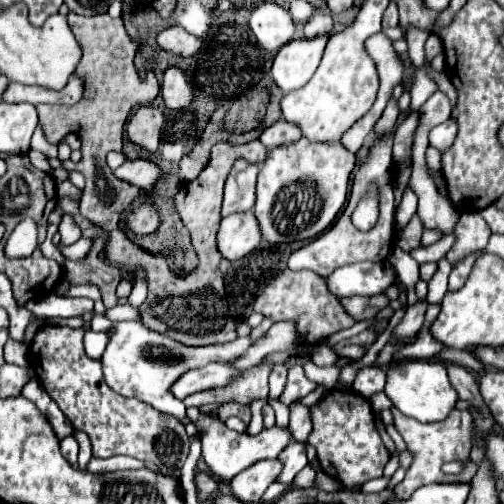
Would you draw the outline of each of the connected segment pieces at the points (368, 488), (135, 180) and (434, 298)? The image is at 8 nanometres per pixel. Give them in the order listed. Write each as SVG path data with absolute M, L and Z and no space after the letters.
M380 477L380 479L370 479L370 481L366 481L362 487L360 487L360 491L364 493L380 493L380 491L384 491L386 489L386 485L388 485L388 479L386 477Z
M134 159L134 161L122 163L118 169L114 169L114 177L142 189L142 187L152 187L160 179L160 169L152 161Z
M442 257L442 259L438 261L438 271L436 271L436 275L428 281L428 297L426 297L426 301L428 301L430 305L442 303L442 297L444 297L444 293L448 291L448 275L450 275L450 271L452 271L450 263Z

